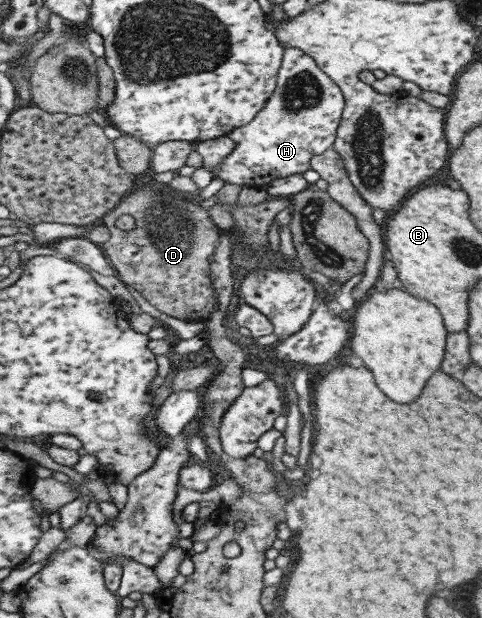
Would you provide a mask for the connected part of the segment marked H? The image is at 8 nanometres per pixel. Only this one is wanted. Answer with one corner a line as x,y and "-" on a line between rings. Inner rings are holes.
286,47
284,67
279,75
279,86
275,94
254,122
229,134
237,144
236,149
224,159
215,175
228,184
237,183
266,189
276,179
303,174
311,168
311,159
315,155
328,152
334,146
334,137
338,137
336,129
339,129
340,117
343,117
342,109
345,109
344,98
335,80
319,67
312,56
299,47

